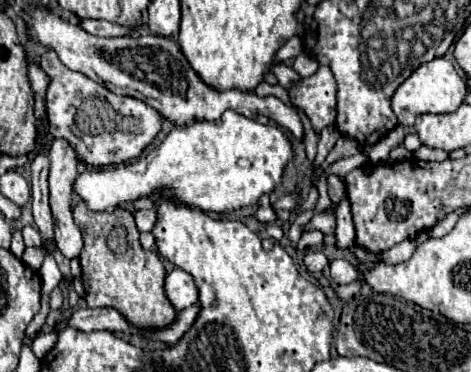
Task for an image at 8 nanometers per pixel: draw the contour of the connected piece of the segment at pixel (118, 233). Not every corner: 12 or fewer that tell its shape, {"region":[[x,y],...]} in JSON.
{"region":[[128,210],[74,222],[90,308],[138,328],[176,318],[164,264]]}

